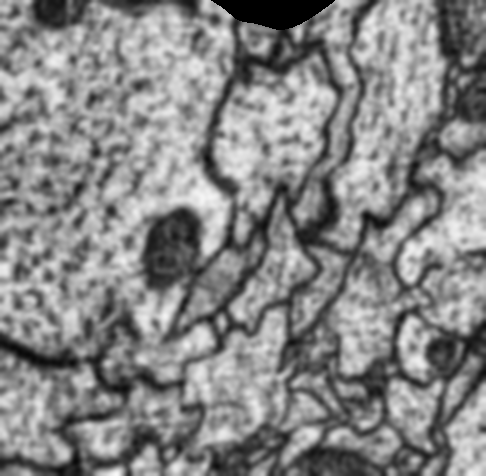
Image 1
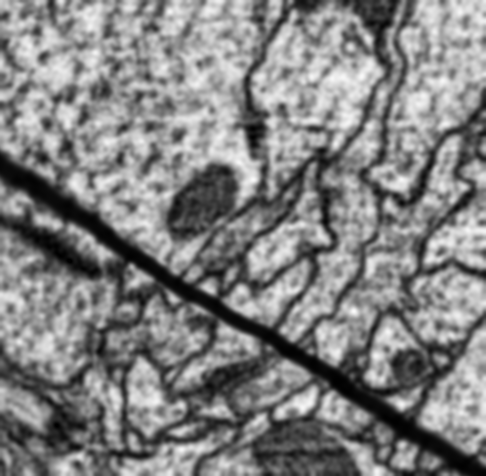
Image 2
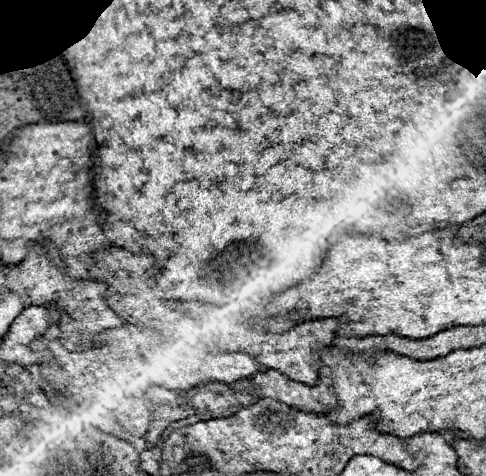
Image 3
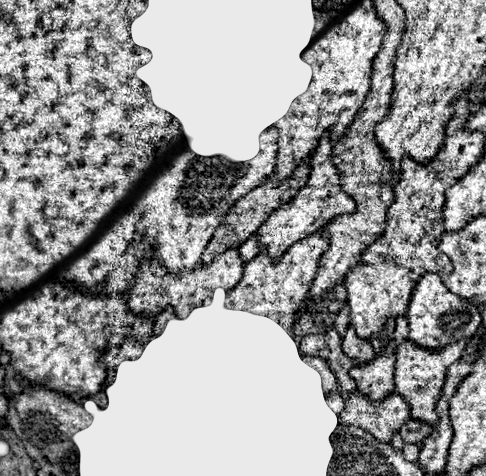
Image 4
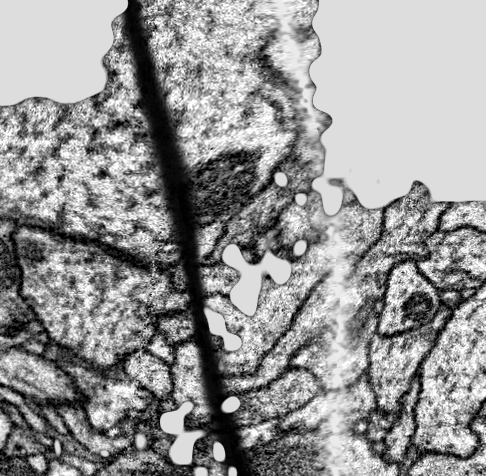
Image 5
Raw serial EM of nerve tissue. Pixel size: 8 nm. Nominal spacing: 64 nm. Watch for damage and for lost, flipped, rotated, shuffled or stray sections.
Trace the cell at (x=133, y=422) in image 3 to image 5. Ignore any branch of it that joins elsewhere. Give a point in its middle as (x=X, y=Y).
(x=294, y=389)

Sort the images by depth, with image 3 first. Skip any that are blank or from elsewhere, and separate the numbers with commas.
3, 1, 4, 2, 5

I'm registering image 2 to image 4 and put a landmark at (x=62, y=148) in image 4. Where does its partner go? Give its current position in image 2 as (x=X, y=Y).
(x=18, y=145)

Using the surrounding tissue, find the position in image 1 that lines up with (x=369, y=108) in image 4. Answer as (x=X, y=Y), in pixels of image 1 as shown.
(x=327, y=158)

